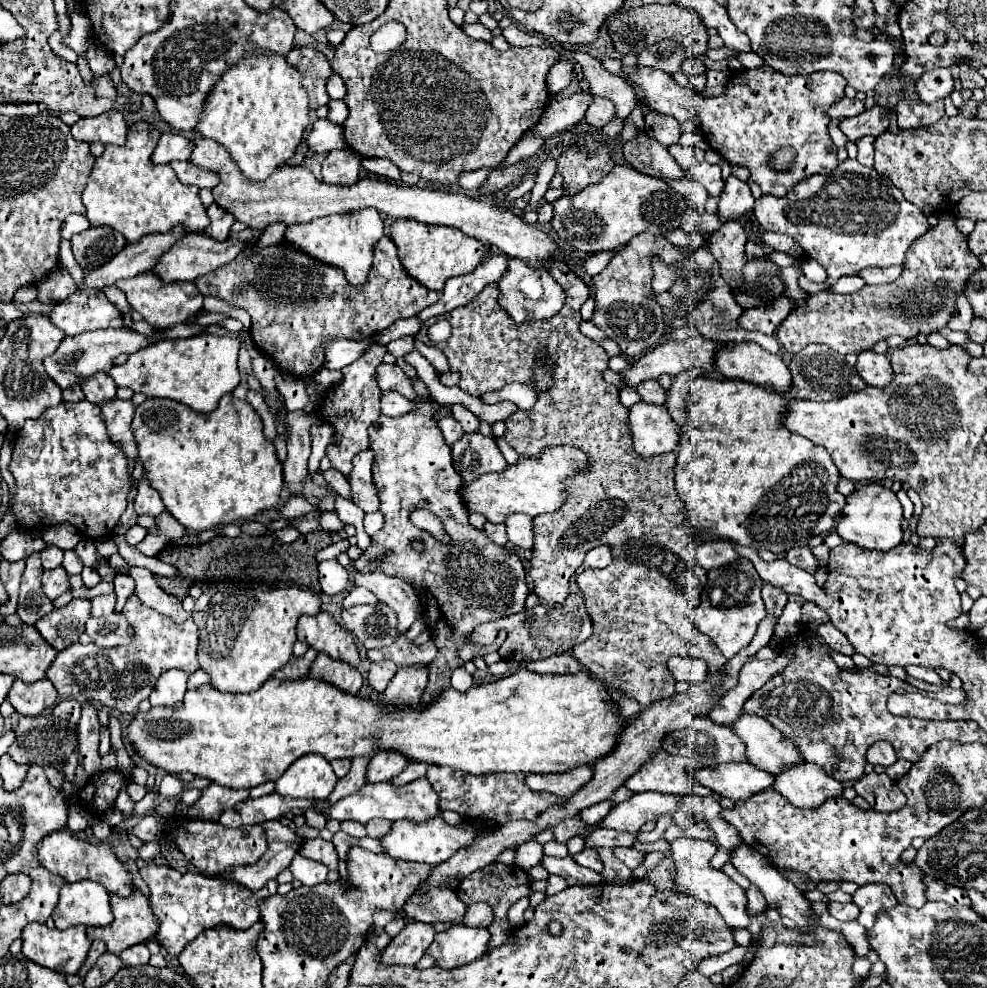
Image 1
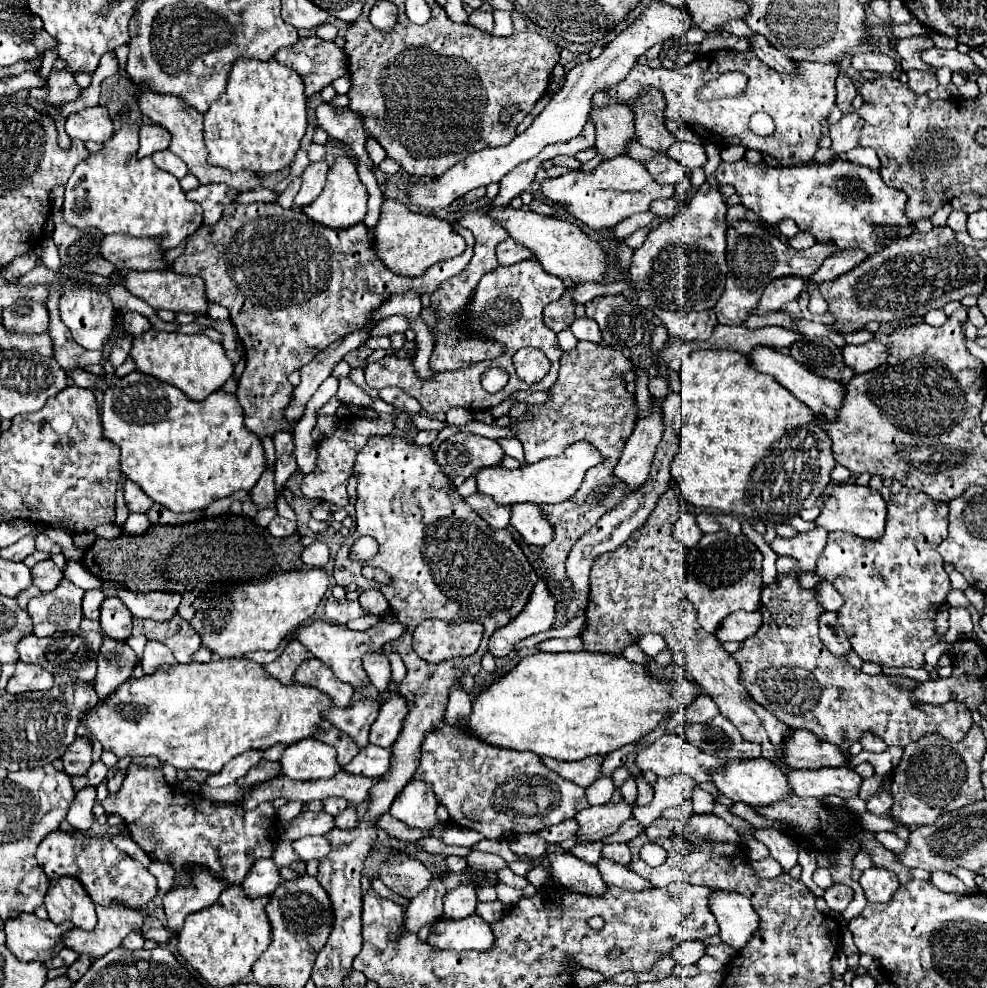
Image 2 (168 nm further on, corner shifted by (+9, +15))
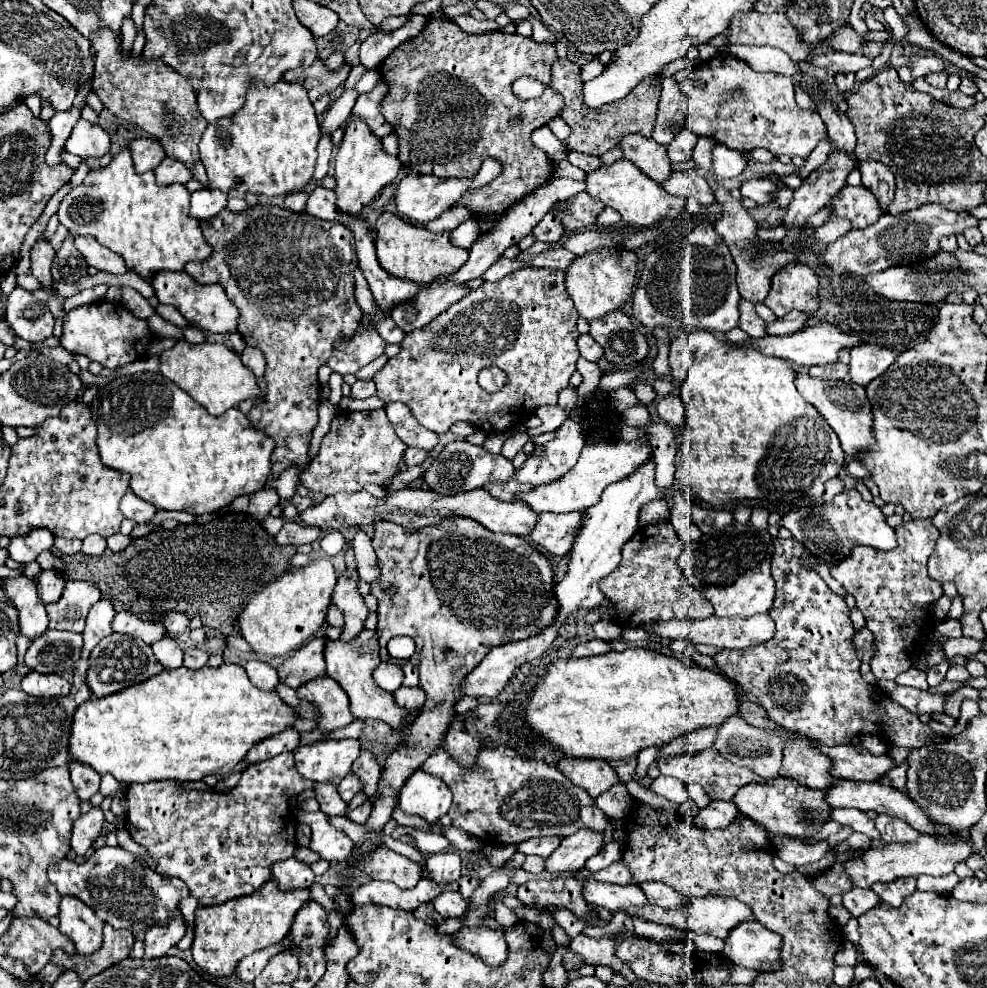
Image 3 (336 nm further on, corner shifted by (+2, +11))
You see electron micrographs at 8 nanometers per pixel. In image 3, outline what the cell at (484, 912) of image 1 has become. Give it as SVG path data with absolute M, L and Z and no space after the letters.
M442 892L432 900L432 906L444 918L460 918L468 908L468 900L464 900L460 892Z

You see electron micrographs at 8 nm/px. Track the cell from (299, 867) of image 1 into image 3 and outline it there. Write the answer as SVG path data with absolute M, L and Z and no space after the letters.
M296 808L294 812L296 812L296 820L306 822L312 828L310 850L320 854L322 860L336 864L336 862L344 862L350 856L354 842L348 840L344 832L332 828L324 812L304 812L300 808Z

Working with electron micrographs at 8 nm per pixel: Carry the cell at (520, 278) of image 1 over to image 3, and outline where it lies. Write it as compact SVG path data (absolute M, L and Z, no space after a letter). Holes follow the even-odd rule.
M522 268L498 282L484 282L430 324L406 334L400 344L400 354L390 358L386 366L374 374L376 396L386 404L408 404L418 422L436 434L446 432L458 420L466 420L488 434L492 430L520 426L530 416L526 412L534 412L544 404L556 404L558 390L570 384L570 376L574 374L580 356L576 346L580 334L576 330L576 320L578 312L564 288L564 270ZM484 366L498 366L508 374L508 384L502 392L488 394L480 390L476 378Z

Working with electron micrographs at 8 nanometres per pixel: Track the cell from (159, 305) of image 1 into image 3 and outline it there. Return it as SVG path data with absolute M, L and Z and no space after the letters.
M158 272L156 278L152 278L150 284L152 284L154 294L160 300L160 304L172 304L192 324L204 328L206 332L224 334L224 332L230 332L230 330L236 328L238 310L232 306L232 302L228 300L228 296L226 296L226 292L224 292L224 288L220 284L200 286L186 272Z

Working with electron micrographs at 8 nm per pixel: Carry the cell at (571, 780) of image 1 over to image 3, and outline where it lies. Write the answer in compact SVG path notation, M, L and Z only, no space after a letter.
M558 760L558 770L566 774L576 786L584 788L592 798L606 792L612 784L618 782L614 768L606 760Z

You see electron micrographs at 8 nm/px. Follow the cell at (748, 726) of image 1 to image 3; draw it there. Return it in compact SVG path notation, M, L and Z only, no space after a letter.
M824 744L818 746L832 760L832 776L850 778L850 780L878 780L894 762L888 754L874 756L864 746L834 746L828 748Z

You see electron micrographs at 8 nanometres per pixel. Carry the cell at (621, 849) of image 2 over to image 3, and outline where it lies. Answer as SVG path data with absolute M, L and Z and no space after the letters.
M618 860L616 864L610 864L608 868L600 870L600 872L588 872L588 870L580 870L580 876L584 878L594 878L600 882L612 882L612 884L630 884L632 882L632 874L628 870L628 864L624 860Z

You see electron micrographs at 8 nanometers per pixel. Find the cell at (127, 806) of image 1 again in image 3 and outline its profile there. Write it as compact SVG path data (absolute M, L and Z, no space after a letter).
M74 760L70 764L70 776L72 776L72 784L74 784L80 800L88 800L98 792L102 776L98 776L96 770L92 770L92 766Z

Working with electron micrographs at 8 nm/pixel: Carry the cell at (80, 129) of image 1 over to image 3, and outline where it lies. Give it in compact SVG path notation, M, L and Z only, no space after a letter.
M80 118L66 140L66 150L76 156L104 156L110 150L110 136L100 124Z

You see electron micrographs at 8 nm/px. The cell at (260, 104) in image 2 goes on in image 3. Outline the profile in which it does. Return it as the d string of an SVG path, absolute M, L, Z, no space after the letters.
M278 80L276 84L266 86L264 82L254 82L248 88L246 104L234 116L220 118L208 124L200 140L200 156L206 166L212 188L224 190L236 198L242 198L246 192L276 196L302 190L310 182L314 174L318 140L320 140L318 118L308 98L308 92L304 90L302 84Z

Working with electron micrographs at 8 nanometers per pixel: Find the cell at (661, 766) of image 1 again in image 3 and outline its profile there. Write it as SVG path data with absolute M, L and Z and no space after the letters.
M706 748L706 750L702 750L698 754L692 754L692 756L660 758L658 768L660 768L660 774L664 774L664 776L678 778L678 780L682 780L686 784L690 784L690 782L700 784L708 792L708 796L712 800L732 800L732 796L738 792L740 786L750 784L750 782L764 782L764 778L756 776L752 770L742 768L742 766L734 766L732 762L724 760L714 748Z

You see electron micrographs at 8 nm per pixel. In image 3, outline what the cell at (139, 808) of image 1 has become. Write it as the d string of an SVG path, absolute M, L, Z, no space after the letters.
M284 752L272 760L256 764L256 768L244 770L238 786L230 792L184 790L176 782L166 780L130 784L126 792L126 830L134 842L148 848L150 856L156 860L156 872L160 876L184 880L190 896L194 896L202 906L224 904L226 900L248 896L250 892L258 890L264 882L270 880L270 868L274 862L294 856L296 820L288 808L288 798L312 786L314 784L310 780L304 780L304 776L296 772L294 752Z

